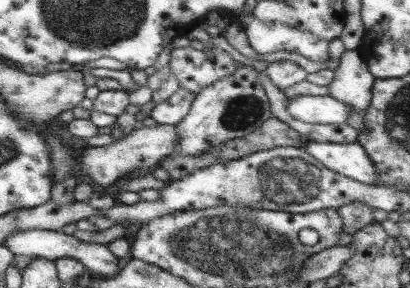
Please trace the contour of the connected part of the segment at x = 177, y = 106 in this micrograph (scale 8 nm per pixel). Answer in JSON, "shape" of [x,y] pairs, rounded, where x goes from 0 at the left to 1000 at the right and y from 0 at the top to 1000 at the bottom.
{"shape":[[[437,306],[417,337],[378,361],[363,406],[383,431],[429,438],[456,403],[471,340],[461,313]]]}

